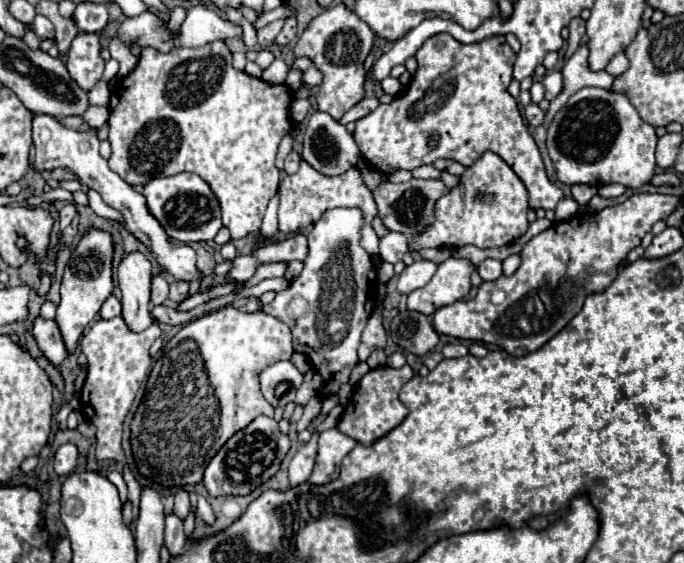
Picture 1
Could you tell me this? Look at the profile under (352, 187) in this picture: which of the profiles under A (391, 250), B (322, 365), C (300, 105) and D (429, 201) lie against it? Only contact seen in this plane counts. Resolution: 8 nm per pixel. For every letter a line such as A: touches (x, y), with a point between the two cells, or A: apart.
A: touches (377, 245)
B: touches (362, 230)
C: apart
D: touches (375, 203)

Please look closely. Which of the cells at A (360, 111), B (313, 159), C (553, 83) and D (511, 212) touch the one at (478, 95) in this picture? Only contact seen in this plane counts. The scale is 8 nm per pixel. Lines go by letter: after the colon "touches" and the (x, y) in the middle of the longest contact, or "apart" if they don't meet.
A: touches (368, 113)
B: touches (357, 144)
C: apart
D: touches (510, 168)

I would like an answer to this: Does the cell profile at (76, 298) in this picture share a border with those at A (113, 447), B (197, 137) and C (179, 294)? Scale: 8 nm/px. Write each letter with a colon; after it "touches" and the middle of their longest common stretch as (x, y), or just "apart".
A: touches (79, 341)
B: apart
C: apart

